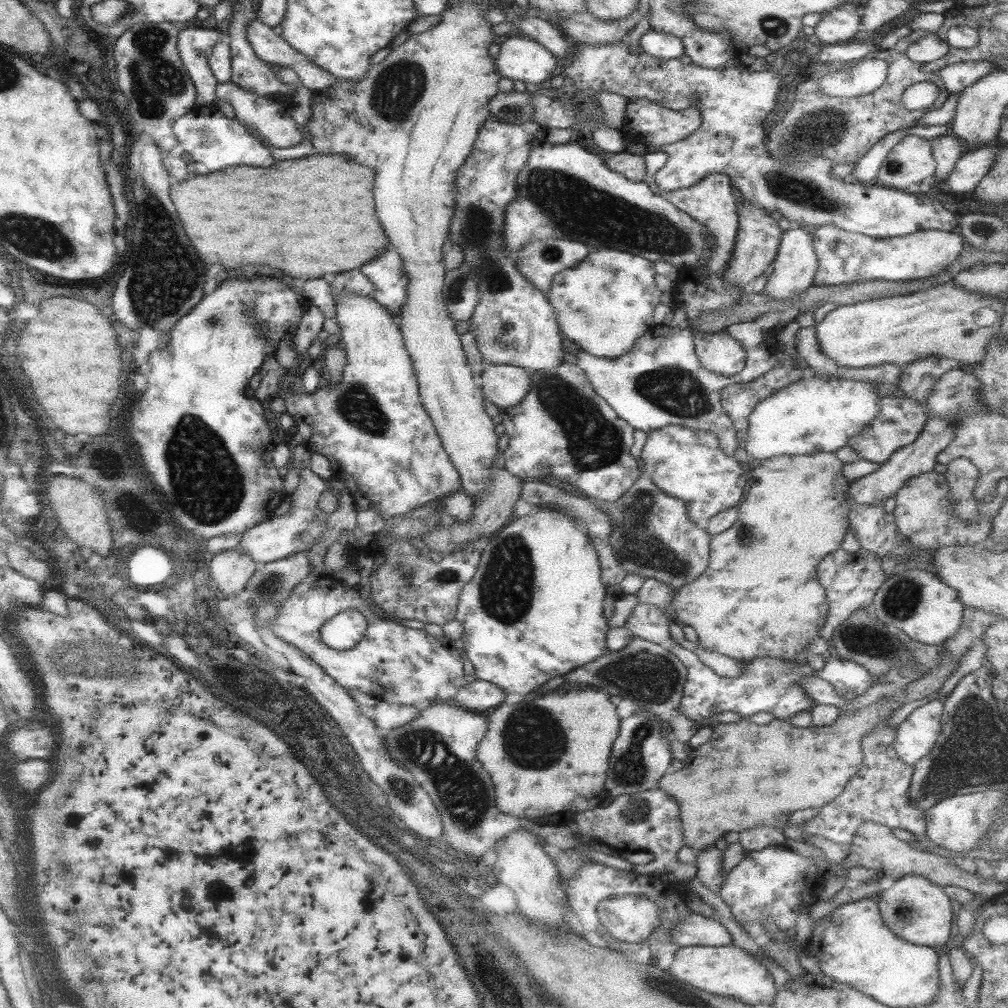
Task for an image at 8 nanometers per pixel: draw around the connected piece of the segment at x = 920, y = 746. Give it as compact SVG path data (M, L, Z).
M934 699L917 706L895 728L895 737L891 741L897 758L913 768L915 762L923 758L941 730L942 699Z

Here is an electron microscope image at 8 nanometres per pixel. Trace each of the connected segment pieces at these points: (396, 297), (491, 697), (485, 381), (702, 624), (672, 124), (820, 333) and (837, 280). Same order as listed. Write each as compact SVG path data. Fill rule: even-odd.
M385 248L371 262L359 266L359 271L375 286L375 291L368 297L383 306L398 322L399 310L407 292L407 277L399 253L395 249Z
M475 679L461 688L453 696L453 702L461 708L486 713L503 702L505 693L499 686Z
M493 365L476 379L482 398L501 410L519 405L529 388L529 375L517 366Z
M821 451L811 455L794 457L774 456L762 460L755 466L747 469L748 480L746 492L736 507L735 522L727 530L723 530L723 532L710 537L708 562L705 572L697 580L693 580L693 582L677 588L673 594L671 603L669 603L672 619L677 624L691 626L695 631L695 636L697 636L696 642L703 650L709 650L709 652L715 652L715 654L721 654L721 656L727 656L727 658L733 658L733 660L743 661L750 661L751 659L761 657L789 661L793 659L795 654L807 650L809 642L817 636L819 626L823 624L823 620L825 620L828 612L825 590L823 590L823 586L819 584L816 578L816 566L821 562L822 557L840 548L840 542L843 540L843 536L849 527L846 519L848 513L846 499L847 488L849 488L850 482L842 476L842 466L842 462L833 453ZM765 572L771 572L771 578L765 578Z
M627 98L624 118L625 122L619 131L624 136L626 144L641 143L657 151L660 146L678 142L689 136L700 125L701 112L697 110L695 104L683 110L669 110L667 107L643 100L643 98Z
M947 281L935 287L915 291L905 296L889 296L889 298L873 298L863 302L847 303L825 313L821 323L814 324L815 335L820 352L842 368L870 368L873 366L891 364L899 369L919 361L921 358L947 358L961 367L971 367L984 360L988 341L998 330L999 320L993 326L979 327L975 325L973 314L977 308L991 308L1001 318L1004 299L985 297L979 293L963 291Z
M825 224L810 231L816 271L815 286L837 286L865 281L885 280L905 282L935 276L959 256L964 241L957 231L922 230L891 238L871 238L867 235L837 229Z

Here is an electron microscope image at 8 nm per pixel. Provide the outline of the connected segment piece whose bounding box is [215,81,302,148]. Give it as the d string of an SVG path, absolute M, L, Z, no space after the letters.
M229 82L217 83L215 86L216 100L227 100L233 108L234 117L239 124L245 128L251 127L269 146L273 148L291 148L302 142L299 130L293 126L293 121L289 115L290 109L283 102L275 101L264 95L256 95L251 91L241 89L241 87Z

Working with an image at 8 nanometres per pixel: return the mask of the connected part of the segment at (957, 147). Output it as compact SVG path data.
M941 136L929 140L931 143L931 152L935 161L933 178L935 184L940 185L945 180L945 176L953 170L954 162L959 160L963 144L953 136Z

